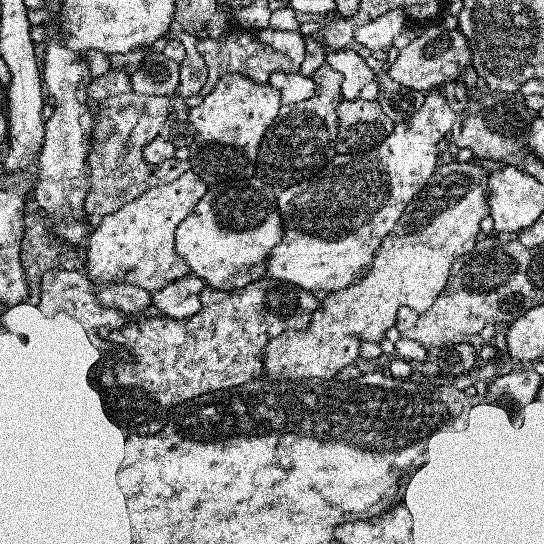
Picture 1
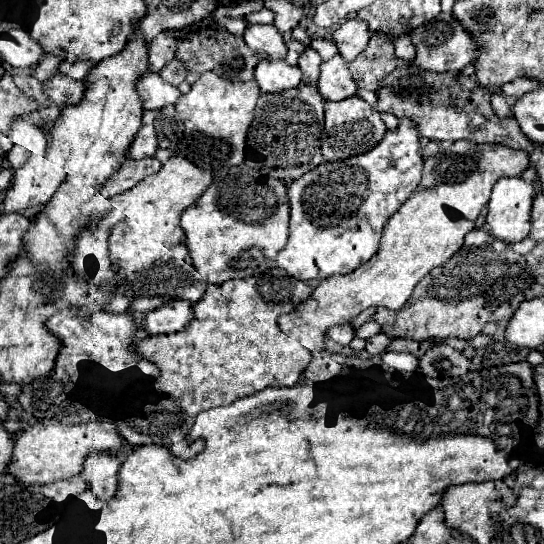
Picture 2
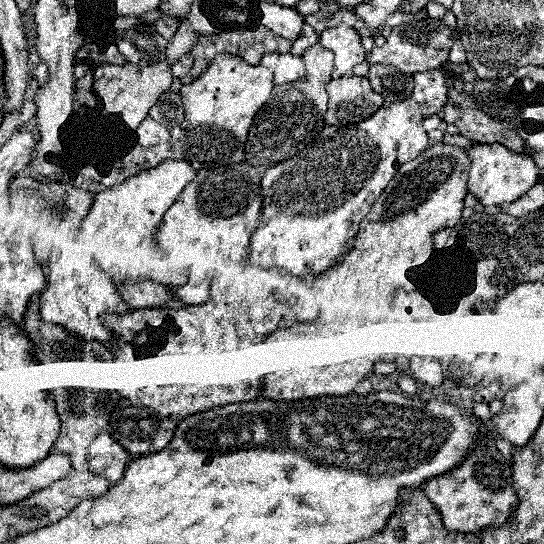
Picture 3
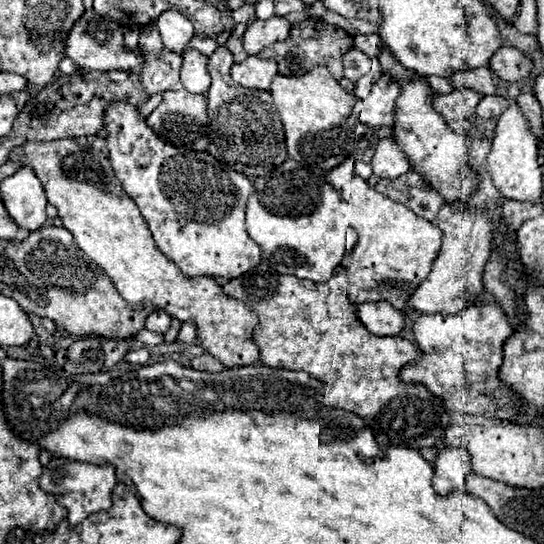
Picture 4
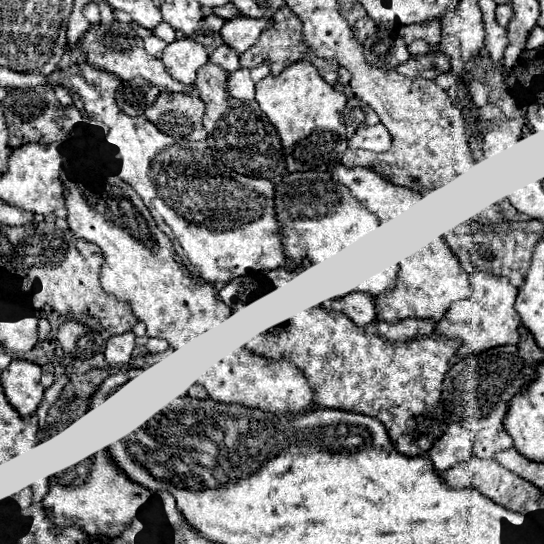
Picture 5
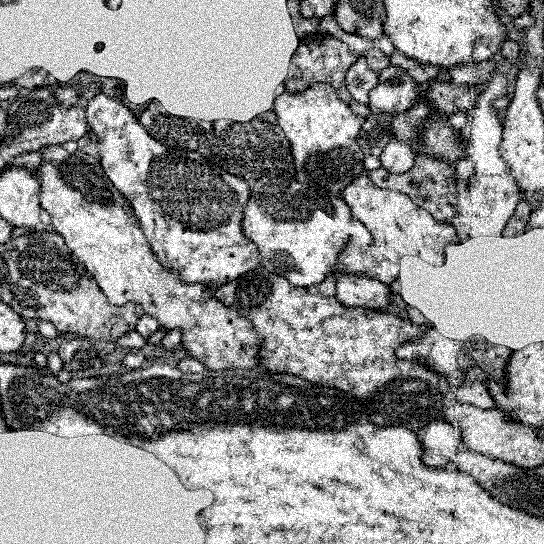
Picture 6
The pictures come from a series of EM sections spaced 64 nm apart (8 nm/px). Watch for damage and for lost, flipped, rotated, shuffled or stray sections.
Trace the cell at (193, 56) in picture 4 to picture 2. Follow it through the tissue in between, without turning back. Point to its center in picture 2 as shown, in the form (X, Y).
(336, 83)

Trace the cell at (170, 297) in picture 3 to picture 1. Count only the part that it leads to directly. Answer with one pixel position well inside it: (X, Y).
(133, 300)

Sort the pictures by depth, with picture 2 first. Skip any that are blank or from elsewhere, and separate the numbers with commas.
2, 4, 6, 1, 3, 5

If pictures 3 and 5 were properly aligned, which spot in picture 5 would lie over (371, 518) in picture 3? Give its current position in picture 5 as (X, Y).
(200, 529)

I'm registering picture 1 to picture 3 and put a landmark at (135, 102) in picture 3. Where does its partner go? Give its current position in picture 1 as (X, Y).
(145, 125)

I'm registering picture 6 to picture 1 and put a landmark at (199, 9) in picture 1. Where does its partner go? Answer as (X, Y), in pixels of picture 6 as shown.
(352, 17)

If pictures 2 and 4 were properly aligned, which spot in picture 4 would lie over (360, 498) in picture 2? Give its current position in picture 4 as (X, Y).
(196, 480)

